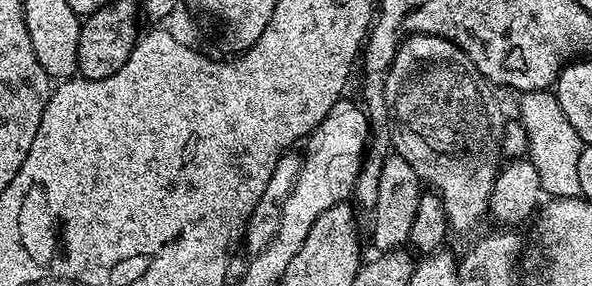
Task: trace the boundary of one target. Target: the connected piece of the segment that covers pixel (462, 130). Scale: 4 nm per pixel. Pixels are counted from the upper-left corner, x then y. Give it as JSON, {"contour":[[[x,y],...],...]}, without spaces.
{"contour":[[[415,33],[405,38],[397,49],[395,59],[391,63],[389,72],[385,74],[385,99],[389,102],[392,116],[397,121],[397,129],[401,133],[393,133],[391,137],[391,145],[395,150],[396,156],[407,159],[407,163],[411,163],[411,167],[415,171],[415,175],[422,181],[432,192],[438,193],[441,197],[443,207],[447,211],[447,219],[449,220],[450,230],[457,229],[473,229],[481,220],[486,220],[489,211],[489,196],[493,191],[493,184],[499,172],[499,150],[501,147],[501,137],[505,133],[507,117],[501,114],[501,109],[497,106],[497,97],[494,86],[485,80],[485,76],[475,67],[475,63],[471,63],[471,59],[465,54],[459,46],[451,43],[442,37],[435,35],[427,35],[426,33]]]}

